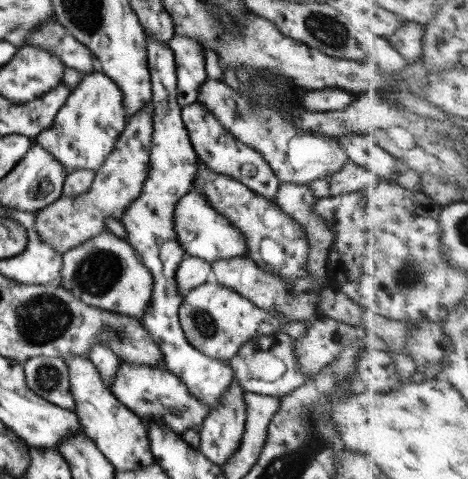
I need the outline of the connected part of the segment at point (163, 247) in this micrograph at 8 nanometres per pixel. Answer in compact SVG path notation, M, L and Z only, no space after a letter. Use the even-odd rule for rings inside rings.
M146 38L145 48L152 92L150 100L154 108L149 147L150 167L139 194L121 214L119 221L125 229L126 241L152 276L151 298L141 321L151 340L156 342L161 351L163 368L174 374L195 398L208 406L208 412L211 412L220 396L227 390L233 377L232 370L227 361L209 358L185 340L178 323L178 306L183 295L178 294L174 279L179 262L186 256L186 252L176 240L173 228L174 206L177 200L190 190L197 170L198 156L180 117L182 108L176 101L176 69L171 49L165 42L157 42L152 38Z

